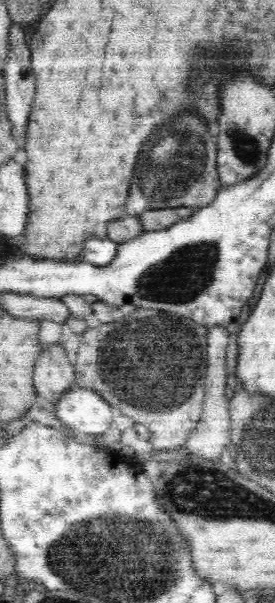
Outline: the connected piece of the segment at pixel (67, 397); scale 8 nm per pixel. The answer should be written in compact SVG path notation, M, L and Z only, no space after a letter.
M69 387L55 403L53 412L61 422L83 434L103 434L112 427L115 409L96 390Z

